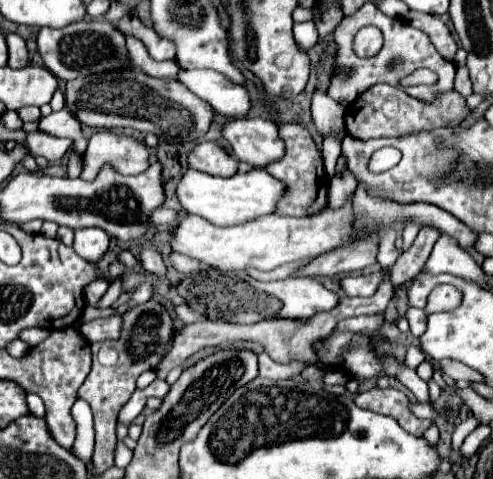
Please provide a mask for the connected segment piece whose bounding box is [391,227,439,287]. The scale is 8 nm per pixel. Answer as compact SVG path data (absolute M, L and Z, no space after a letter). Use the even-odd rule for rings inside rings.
M425 227L425 229L419 231L419 235L417 235L415 243L411 245L411 249L401 253L399 259L395 261L393 269L391 269L393 287L399 287L399 285L403 285L407 281L413 281L417 277L417 273L421 271L423 263L427 261L427 257L429 257L429 253L431 253L437 239L439 239L439 233L435 229Z

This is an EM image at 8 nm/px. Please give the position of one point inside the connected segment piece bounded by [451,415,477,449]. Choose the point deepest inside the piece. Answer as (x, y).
(463, 429)

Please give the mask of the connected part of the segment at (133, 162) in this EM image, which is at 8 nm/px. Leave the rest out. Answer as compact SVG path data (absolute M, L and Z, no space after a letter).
M109 131L95 133L83 155L83 181L93 181L103 165L111 165L121 175L137 175L149 167L149 151L143 141L133 137L117 137Z

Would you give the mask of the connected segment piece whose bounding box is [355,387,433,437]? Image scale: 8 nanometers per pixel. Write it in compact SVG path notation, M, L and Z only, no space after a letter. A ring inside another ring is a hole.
M373 387L369 391L357 393L355 403L361 409L369 409L375 413L391 415L407 433L415 437L423 437L423 433L433 425L431 419L419 419L409 411L409 399L397 389L379 389Z

